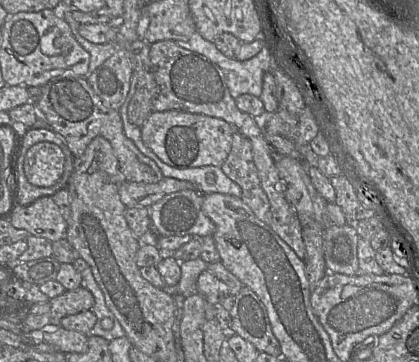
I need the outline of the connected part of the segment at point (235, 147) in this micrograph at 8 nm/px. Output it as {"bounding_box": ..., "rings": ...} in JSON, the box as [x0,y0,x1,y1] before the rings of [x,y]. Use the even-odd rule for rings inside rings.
{"bounding_box":[221,131,271,225],"rings":[[[234,131],[231,151],[221,166],[224,174],[241,188],[242,201],[255,216],[270,225],[271,212],[267,195],[263,191],[252,154],[251,142]]]}

